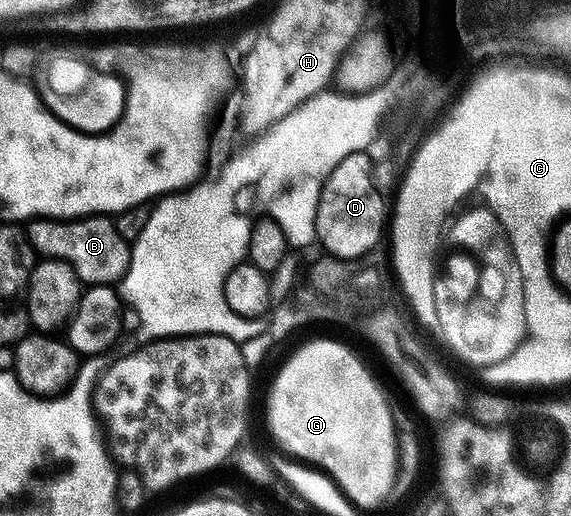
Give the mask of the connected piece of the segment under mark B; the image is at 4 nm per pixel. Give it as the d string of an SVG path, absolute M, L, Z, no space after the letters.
M89 215L78 219L53 219L40 217L26 224L25 234L36 256L43 259L60 259L65 261L77 273L80 284L83 285L115 285L123 278L129 269L131 260L131 243L123 240L123 235L111 224L112 220L105 215Z

